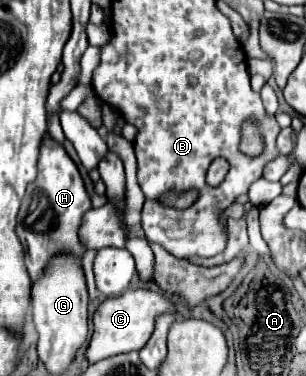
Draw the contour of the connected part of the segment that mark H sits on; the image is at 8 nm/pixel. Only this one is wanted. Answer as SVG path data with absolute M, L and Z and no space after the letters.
M52 137L42 139L40 145L42 147L38 155L38 175L32 183L28 183L26 195L22 199L22 205L16 217L18 221L16 235L22 241L24 261L26 261L26 269L32 281L38 279L38 275L50 261L50 257L60 251L74 253L80 259L80 255L86 249L80 245L78 227L80 227L82 215L92 207L86 187L82 183L82 177L78 173L78 167L68 157L64 147Z

